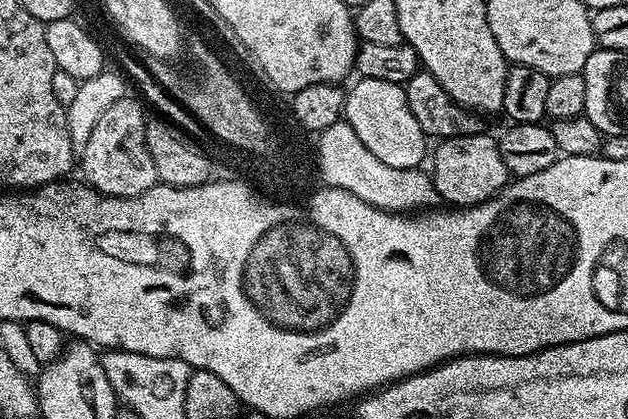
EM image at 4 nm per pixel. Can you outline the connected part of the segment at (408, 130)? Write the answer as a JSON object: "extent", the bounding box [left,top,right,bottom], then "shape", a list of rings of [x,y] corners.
{"extent":[342,77,428,168],"shape":[[[358,77],[355,85],[345,90],[342,112],[344,120],[351,125],[356,136],[377,159],[390,167],[416,168],[427,160],[428,138],[426,132],[416,123],[412,107],[408,107],[406,90],[388,79]]]}

